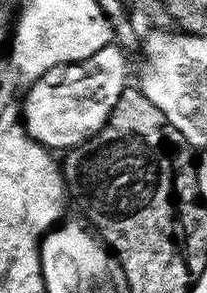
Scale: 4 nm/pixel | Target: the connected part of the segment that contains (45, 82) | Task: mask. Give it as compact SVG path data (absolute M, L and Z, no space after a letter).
M108 45L80 63L66 63L45 73L27 88L21 103L29 134L48 149L74 149L86 143L107 124L121 93L129 86L127 60L123 48Z

